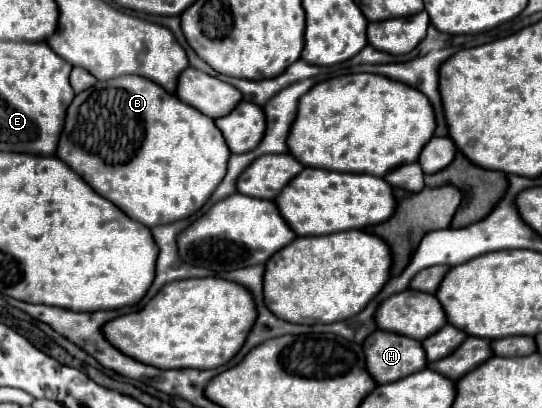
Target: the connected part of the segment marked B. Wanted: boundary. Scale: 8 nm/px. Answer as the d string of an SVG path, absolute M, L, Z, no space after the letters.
M116 77L112 81L98 81L92 89L74 97L68 107L56 157L130 219L152 229L186 219L208 201L224 179L230 149L210 117L182 103L176 95L166 93L154 81L146 77Z

